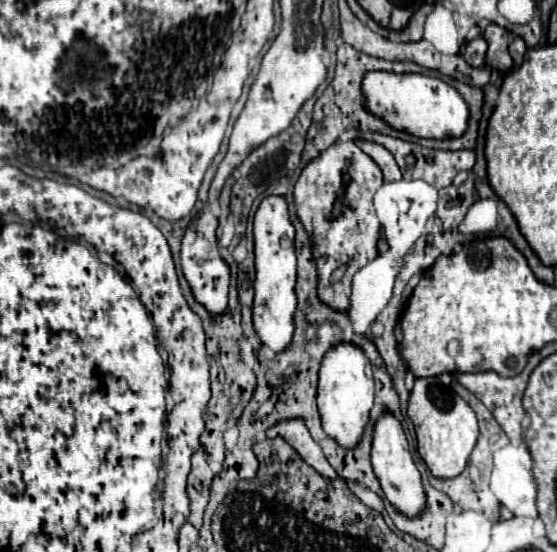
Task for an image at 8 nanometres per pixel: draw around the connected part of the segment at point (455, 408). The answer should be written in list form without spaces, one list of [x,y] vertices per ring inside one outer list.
[[[418,378],[408,398],[408,416],[414,422],[418,452],[430,472],[438,478],[458,476],[470,458],[470,452],[478,440],[478,422],[474,410],[450,388],[440,382],[440,378]]]

